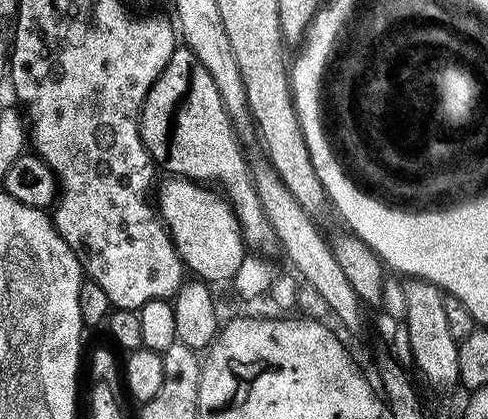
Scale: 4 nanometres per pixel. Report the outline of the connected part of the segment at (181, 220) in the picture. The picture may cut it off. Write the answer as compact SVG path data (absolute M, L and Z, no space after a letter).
M176 176L164 180L166 182L162 186L160 183L156 187L155 205L161 221L169 229L181 261L185 263L186 271L193 273L194 270L198 279L210 284L228 283L236 276L239 264L243 264L247 256L241 225L237 223L233 207L216 189L208 185Z

